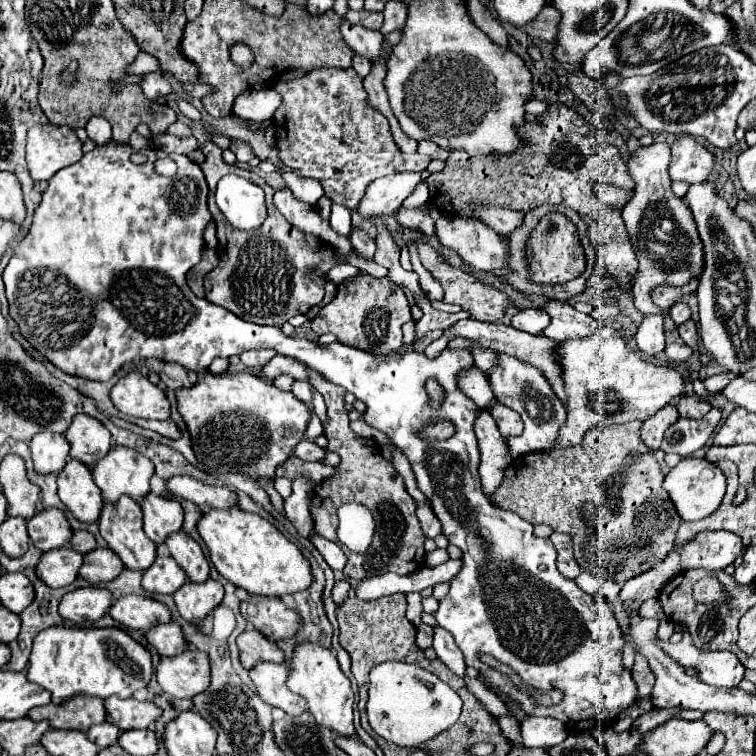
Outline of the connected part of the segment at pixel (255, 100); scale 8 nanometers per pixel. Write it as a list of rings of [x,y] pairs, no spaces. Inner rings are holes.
[[[247,89],[235,97],[235,115],[249,121],[271,121],[273,111],[281,105],[281,97],[271,89]]]

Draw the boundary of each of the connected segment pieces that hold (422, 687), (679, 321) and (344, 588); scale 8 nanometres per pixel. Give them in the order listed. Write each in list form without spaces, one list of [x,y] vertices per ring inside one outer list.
[[[385,661],[371,671],[369,701],[367,701],[369,723],[373,731],[389,743],[417,747],[437,733],[449,729],[459,719],[461,699],[445,685],[437,675],[427,673],[416,664],[401,661]]]
[[[675,303],[671,307],[671,319],[675,321],[675,325],[683,325],[685,321],[691,319],[691,309],[687,303]]]
[[[347,581],[335,583],[335,587],[333,587],[333,601],[335,601],[335,605],[341,605],[341,603],[343,603],[343,599],[345,599],[347,593],[349,593],[349,589],[351,589],[351,585],[349,585]]]

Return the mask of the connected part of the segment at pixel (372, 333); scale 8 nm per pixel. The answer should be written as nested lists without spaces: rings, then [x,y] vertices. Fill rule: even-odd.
[[[359,273],[337,287],[335,299],[319,311],[311,321],[311,329],[317,335],[333,333],[339,343],[373,355],[393,355],[403,345],[401,325],[407,321],[411,321],[411,307],[403,289],[387,277],[377,279],[367,273]]]

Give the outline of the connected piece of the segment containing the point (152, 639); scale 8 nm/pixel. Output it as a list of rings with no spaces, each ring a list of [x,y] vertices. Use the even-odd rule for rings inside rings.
[[[171,621],[171,623],[163,623],[163,625],[157,625],[153,629],[149,629],[145,633],[147,637],[147,643],[157,649],[157,653],[161,657],[171,657],[171,655],[179,655],[181,651],[187,649],[187,643],[183,639],[183,633],[181,633],[181,627],[179,623]]]

